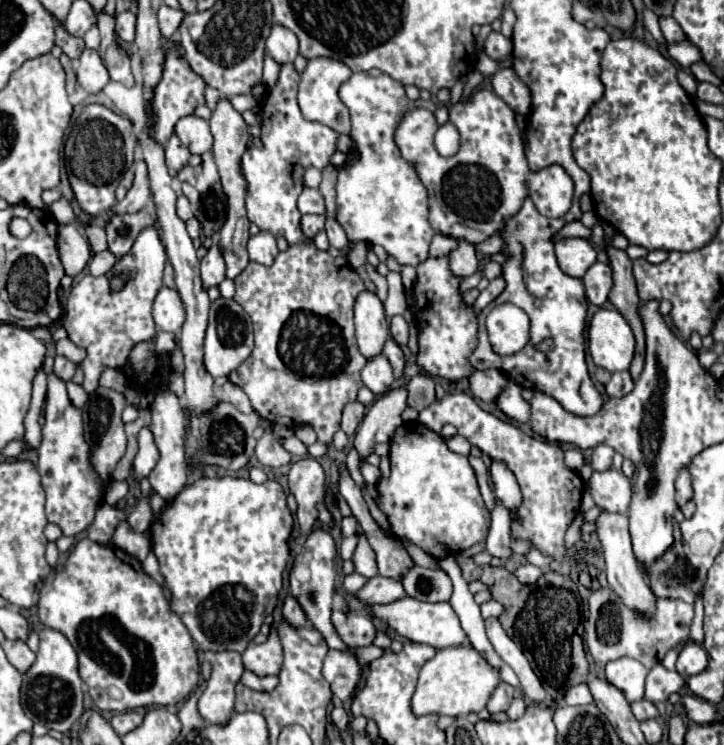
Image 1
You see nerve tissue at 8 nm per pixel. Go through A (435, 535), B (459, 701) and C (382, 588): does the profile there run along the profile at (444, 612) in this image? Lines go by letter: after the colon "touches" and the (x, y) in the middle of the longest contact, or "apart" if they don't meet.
A: apart
B: touches (452, 645)
C: touches (388, 603)

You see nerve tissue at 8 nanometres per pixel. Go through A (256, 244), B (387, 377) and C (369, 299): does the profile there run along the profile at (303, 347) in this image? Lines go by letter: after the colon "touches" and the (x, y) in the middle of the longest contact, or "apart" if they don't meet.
A: touches (263, 263)
B: touches (360, 372)
C: touches (354, 326)

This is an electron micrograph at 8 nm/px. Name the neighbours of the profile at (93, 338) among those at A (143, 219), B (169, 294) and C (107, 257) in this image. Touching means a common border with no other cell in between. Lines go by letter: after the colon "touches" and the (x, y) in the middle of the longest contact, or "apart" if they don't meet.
A: touches (135, 240)
B: touches (152, 307)
C: touches (112, 267)

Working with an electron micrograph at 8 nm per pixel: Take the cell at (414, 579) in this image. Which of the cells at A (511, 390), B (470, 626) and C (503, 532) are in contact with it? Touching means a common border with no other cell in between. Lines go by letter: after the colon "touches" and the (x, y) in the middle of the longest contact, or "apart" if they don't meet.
A: apart
B: touches (451, 582)
C: apart

